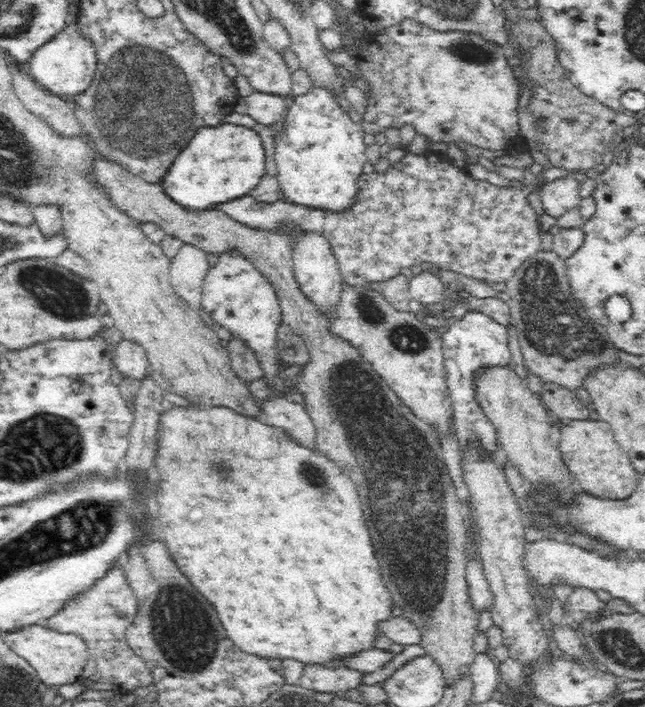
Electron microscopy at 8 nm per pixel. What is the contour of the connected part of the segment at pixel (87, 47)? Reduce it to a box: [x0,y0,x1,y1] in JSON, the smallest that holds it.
[26,10,96,99]

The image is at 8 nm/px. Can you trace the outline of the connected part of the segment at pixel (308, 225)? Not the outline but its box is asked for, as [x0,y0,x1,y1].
[212,152,542,287]

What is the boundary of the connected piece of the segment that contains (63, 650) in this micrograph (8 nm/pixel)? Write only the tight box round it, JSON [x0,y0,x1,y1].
[3,623,90,687]

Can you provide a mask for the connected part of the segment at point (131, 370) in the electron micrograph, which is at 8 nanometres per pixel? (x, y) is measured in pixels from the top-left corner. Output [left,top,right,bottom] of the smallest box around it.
[110,339,150,380]

